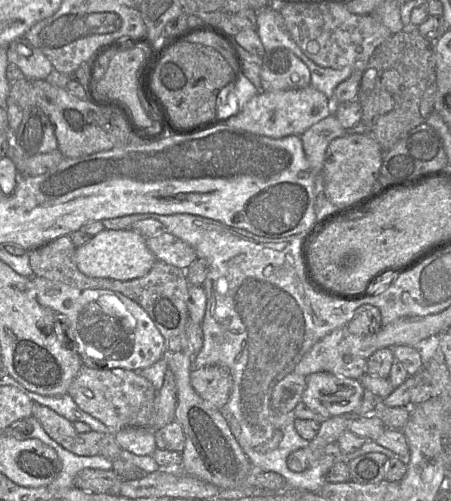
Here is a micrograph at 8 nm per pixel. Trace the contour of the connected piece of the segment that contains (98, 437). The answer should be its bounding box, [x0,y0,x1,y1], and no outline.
[32,404,140,479]

